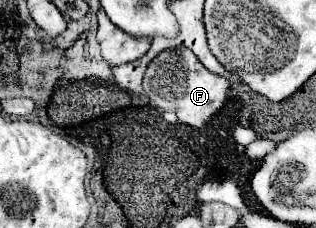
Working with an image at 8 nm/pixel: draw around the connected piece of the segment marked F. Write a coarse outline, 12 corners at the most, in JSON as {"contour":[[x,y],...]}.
{"contour":[[188,47],[158,53],[142,87],[158,109],[204,129],[230,83]]}

